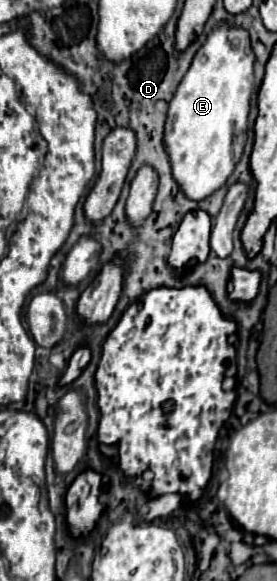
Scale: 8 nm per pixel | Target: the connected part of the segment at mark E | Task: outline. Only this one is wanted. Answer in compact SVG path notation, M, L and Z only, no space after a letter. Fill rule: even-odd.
M218 25L194 55L188 73L178 85L176 95L170 101L164 129L164 147L170 157L172 175L190 201L204 201L206 197L216 193L222 185L226 185L228 177L236 167L236 161L240 161L246 143L252 83L254 83L254 53L250 49L248 33L242 29L232 29L228 25Z

